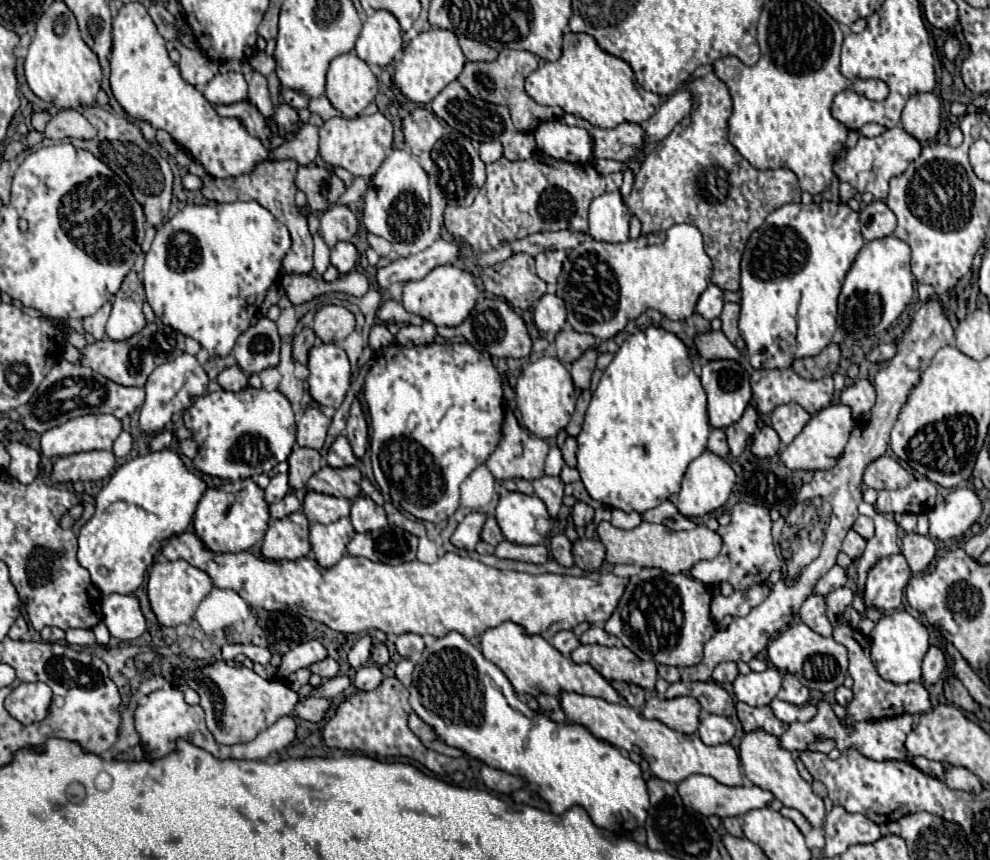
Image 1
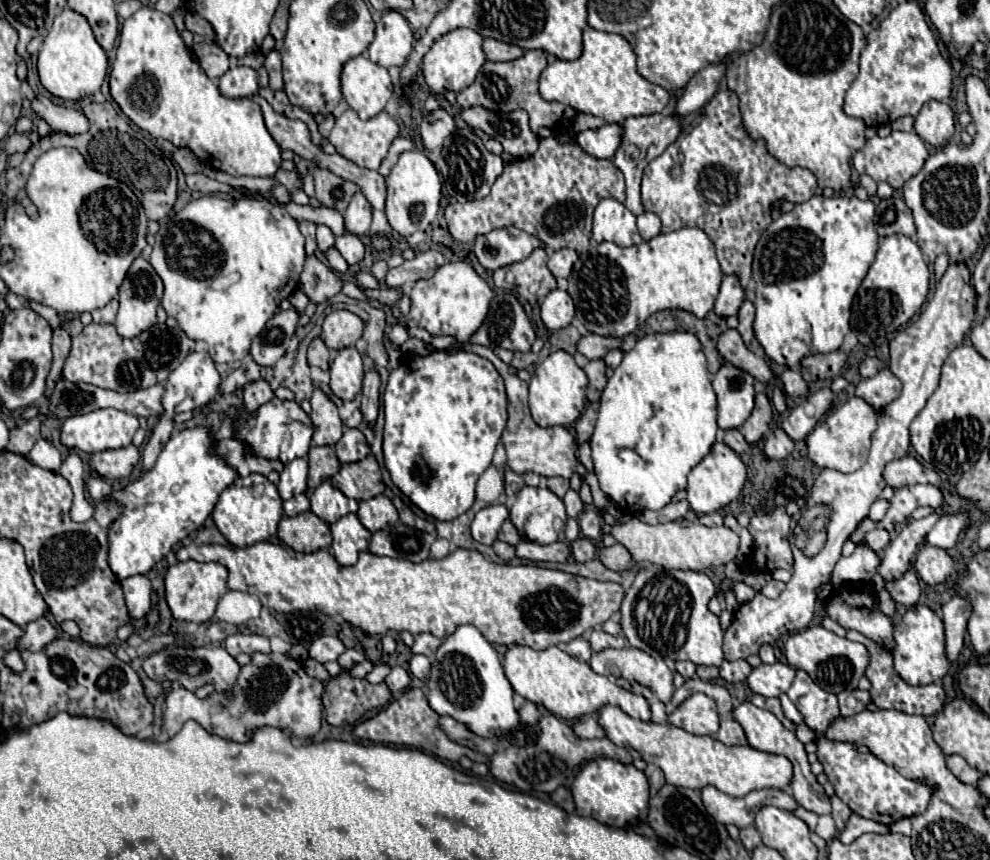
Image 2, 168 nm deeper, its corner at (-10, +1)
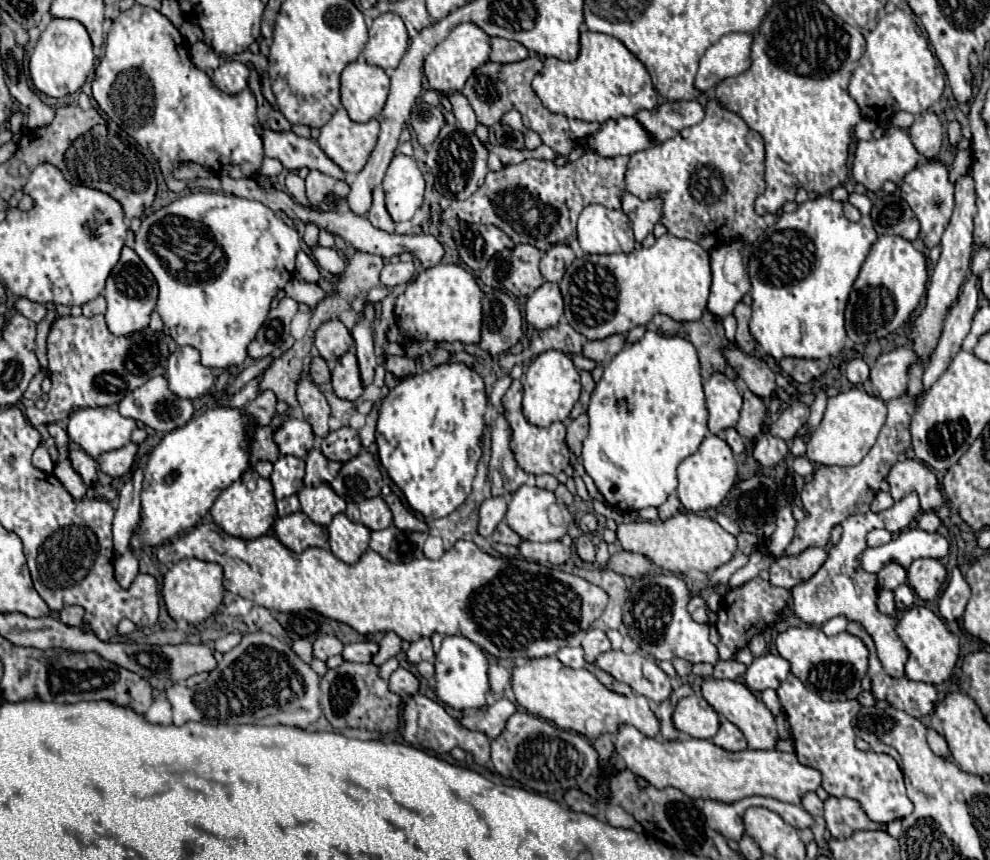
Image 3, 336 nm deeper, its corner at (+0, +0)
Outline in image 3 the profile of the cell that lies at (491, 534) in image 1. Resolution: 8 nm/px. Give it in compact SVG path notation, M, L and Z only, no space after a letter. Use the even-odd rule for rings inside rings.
M505 520L495 528L491 540L493 540L493 542L501 542L501 544L511 544L511 546L519 546L519 544L521 544L521 538L507 526Z

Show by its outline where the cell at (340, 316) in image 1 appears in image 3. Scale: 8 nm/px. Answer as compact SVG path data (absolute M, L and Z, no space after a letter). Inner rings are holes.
M327 320L315 332L315 346L325 360L337 360L353 346L353 340L341 320Z

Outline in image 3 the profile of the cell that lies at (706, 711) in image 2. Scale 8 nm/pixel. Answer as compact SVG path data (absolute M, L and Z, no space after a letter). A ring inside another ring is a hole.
M701 696L681 698L673 712L673 726L693 738L713 738L719 728L717 712Z

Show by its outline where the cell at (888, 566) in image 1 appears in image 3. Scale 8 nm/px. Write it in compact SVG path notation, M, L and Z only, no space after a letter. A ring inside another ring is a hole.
M901 584L899 588L895 588L893 594L895 594L895 606L899 612L913 606L913 590L907 584Z

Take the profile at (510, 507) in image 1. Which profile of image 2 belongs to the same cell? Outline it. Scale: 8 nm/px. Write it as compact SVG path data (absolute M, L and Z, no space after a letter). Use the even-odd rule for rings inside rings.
M525 485L517 493L517 501L511 507L511 521L517 527L519 535L547 545L559 539L557 531L553 529L555 517L565 519L565 505L553 491L541 487Z

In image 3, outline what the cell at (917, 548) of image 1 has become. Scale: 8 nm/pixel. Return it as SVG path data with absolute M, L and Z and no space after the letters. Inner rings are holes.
M919 558L907 568L909 586L923 600L933 600L947 578L945 566L935 558Z

